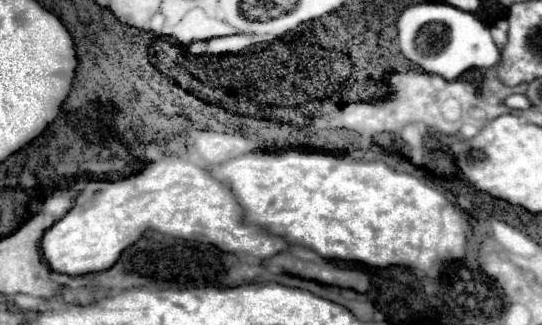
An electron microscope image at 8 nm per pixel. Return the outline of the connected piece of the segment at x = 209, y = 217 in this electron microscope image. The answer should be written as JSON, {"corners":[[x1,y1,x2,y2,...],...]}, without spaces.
{"corners":[[164,156,122,180,86,180,74,206,44,232,40,252,50,270,68,276,84,276,112,268,120,254,138,242,146,230,214,244,222,252,246,252,258,260,270,258,288,246,280,236,270,236,262,232,262,228,242,224,230,188,218,184,202,166,176,156]]}

